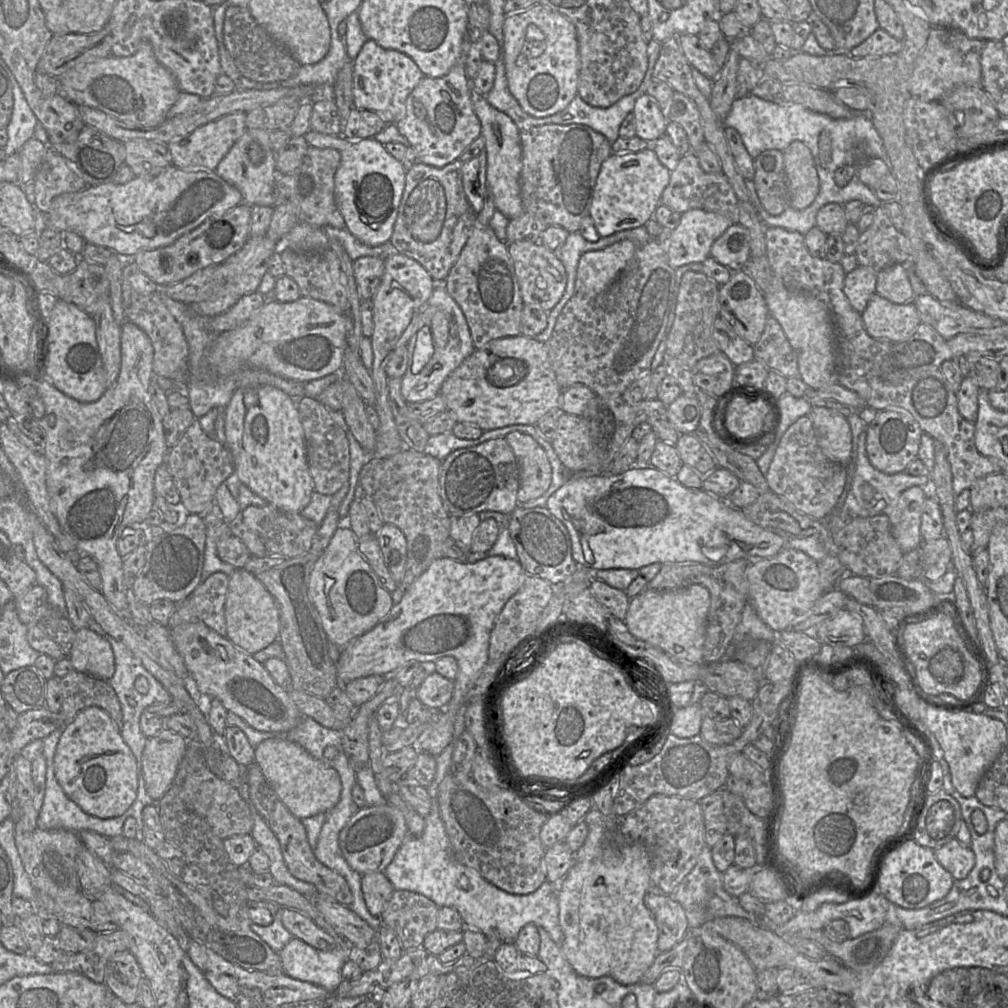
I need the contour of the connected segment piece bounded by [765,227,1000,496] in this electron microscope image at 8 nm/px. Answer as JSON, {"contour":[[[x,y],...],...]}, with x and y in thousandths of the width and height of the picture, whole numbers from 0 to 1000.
{"contour":[[[773,225],[761,226],[759,252],[768,272],[776,277],[781,286],[803,291],[819,301],[831,354],[830,381],[850,390],[859,404],[870,408],[880,405],[895,406],[908,416],[916,431],[934,438],[938,444],[948,492],[962,486],[970,475],[992,468],[988,458],[970,448],[966,420],[951,410],[948,391],[931,365],[916,365],[892,379],[875,376],[875,369],[882,360],[885,340],[866,335],[859,329],[854,311],[845,306],[837,292],[839,270],[832,260],[806,254],[799,243],[798,232]]]}

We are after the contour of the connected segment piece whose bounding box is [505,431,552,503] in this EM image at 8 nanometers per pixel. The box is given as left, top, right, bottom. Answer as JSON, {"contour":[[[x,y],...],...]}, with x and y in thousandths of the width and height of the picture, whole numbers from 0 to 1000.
{"contour":[[[510,428],[501,437],[511,450],[516,464],[515,499],[538,492],[548,476],[548,465],[540,444],[526,432]]]}

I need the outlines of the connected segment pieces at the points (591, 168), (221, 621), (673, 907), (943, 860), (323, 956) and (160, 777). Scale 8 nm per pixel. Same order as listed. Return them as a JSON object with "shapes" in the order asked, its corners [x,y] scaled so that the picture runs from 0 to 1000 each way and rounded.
{"shapes":[[[[541,123],[517,130],[518,167],[516,192],[521,210],[533,214],[543,224],[554,224],[565,231],[573,230],[577,218],[584,214],[588,190],[597,162],[609,152],[607,141],[578,123]]],[[[214,567],[207,570],[188,590],[188,597],[197,616],[223,631],[223,596],[227,570]]],[[[649,879],[640,889],[640,897],[653,921],[654,945],[666,942],[678,933],[685,922],[680,903],[664,888],[656,886]]],[[[948,831],[927,843],[927,848],[948,874],[956,872],[967,858],[965,844],[961,839],[955,839]]],[[[291,930],[276,944],[279,950],[280,964],[290,970],[308,974],[330,983],[342,970],[348,971],[361,964],[351,954],[346,952],[348,939],[336,938],[327,943],[318,943]]],[[[165,722],[146,734],[140,762],[145,785],[154,795],[168,784],[188,739],[182,730]]]]}

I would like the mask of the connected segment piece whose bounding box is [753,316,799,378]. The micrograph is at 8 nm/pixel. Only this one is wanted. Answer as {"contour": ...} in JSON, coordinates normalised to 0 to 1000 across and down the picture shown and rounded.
{"contour":[[[762,314],[754,336],[747,341],[748,357],[780,375],[793,374],[792,355],[775,322]]]}

